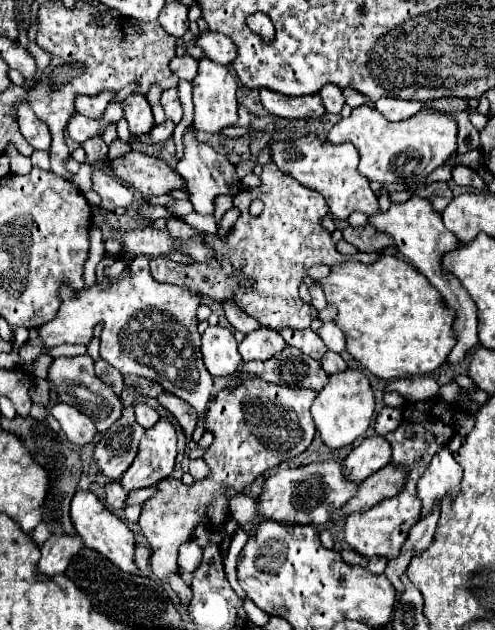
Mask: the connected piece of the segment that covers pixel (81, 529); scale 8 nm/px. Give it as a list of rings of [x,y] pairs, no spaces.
[[[78,491],[72,499],[72,509],[70,509],[70,517],[72,523],[76,527],[76,533],[82,537],[84,545],[88,549],[98,551],[100,555],[104,555],[108,561],[112,561],[116,567],[120,567],[126,573],[132,575],[140,575],[140,569],[134,563],[134,547],[136,547],[136,539],[132,529],[128,529],[128,525],[124,521],[120,521],[116,515],[112,515],[102,503],[100,499],[90,493],[90,491]]]

